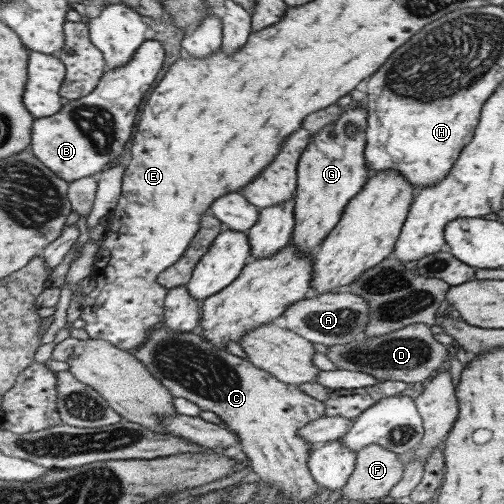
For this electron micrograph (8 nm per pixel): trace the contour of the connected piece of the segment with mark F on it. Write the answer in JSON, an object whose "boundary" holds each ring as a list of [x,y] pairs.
{"boundary":[[[377,444],[358,450],[354,455],[354,470],[341,488],[341,496],[361,501],[387,495],[399,482],[404,470],[397,455],[392,453]]]}

